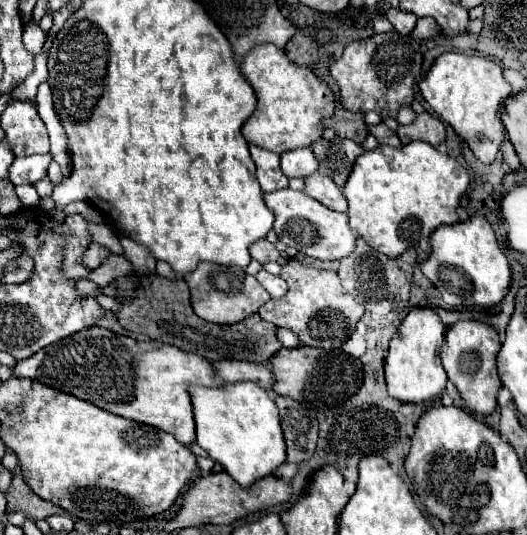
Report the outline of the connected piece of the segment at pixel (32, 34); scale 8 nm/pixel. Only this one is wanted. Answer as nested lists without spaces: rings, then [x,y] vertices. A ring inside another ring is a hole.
[[[29,21],[25,23],[25,33],[23,33],[23,43],[27,47],[27,51],[31,51],[33,55],[37,55],[45,43],[45,37],[47,33],[35,23],[35,21]]]

